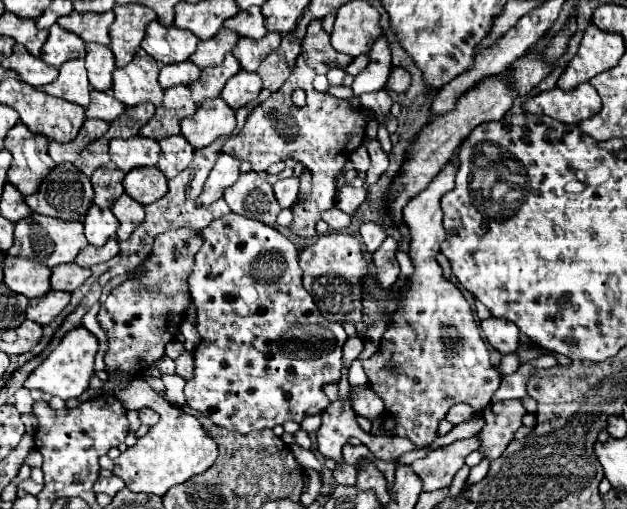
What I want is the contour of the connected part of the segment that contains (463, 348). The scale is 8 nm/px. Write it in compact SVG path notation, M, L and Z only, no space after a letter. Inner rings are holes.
M449 161L425 189L403 207L403 221L411 229L409 257L413 259L415 275L409 277L403 307L393 315L393 327L381 337L379 353L363 361L371 389L385 401L385 411L399 421L397 435L409 437L417 445L435 441L437 423L451 405L463 401L473 409L483 409L501 383L499 373L489 363L485 341L467 299L443 277L443 269L437 263L439 245L445 237L439 201L453 189L455 173L457 163ZM387 361L393 361L399 371L385 371Z

